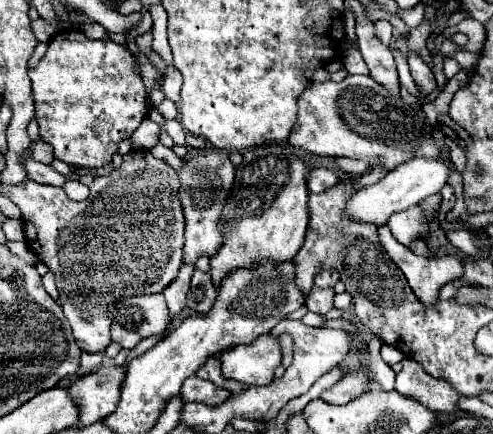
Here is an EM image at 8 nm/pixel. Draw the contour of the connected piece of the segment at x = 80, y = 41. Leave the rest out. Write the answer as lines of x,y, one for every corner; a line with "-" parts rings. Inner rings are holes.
60,30
50,42
44,58
28,70
34,100
36,120
40,126
40,138
54,148
54,156
74,168
102,168
112,162
118,142
130,138
140,122
148,116
150,102
146,86
136,68
134,54
112,40
90,40
80,30

